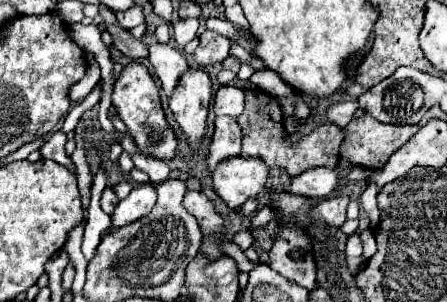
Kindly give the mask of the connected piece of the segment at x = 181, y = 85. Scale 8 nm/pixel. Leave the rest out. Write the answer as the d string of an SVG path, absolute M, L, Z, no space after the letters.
M189 67L185 75L181 75L169 107L187 135L189 145L199 145L205 133L207 121L207 107L213 95L213 83L207 69Z

